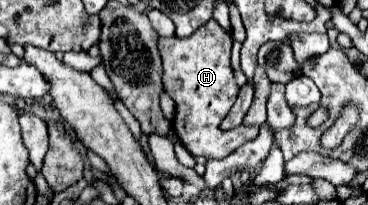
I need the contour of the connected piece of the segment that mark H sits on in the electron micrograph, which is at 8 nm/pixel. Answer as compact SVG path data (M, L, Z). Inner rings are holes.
M214 18L200 26L190 38L172 36L158 40L158 50L164 62L162 82L170 98L176 102L176 118L172 128L178 134L182 146L194 156L224 158L240 144L256 138L256 126L238 126L226 132L220 130L220 122L232 108L240 90L230 68L230 48L232 36L224 32L224 28Z

